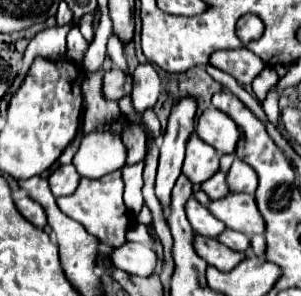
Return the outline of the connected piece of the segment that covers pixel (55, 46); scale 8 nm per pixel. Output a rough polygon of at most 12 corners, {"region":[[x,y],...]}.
{"region":[[73,23],[39,31],[25,49],[23,73],[35,57],[59,59]]}

